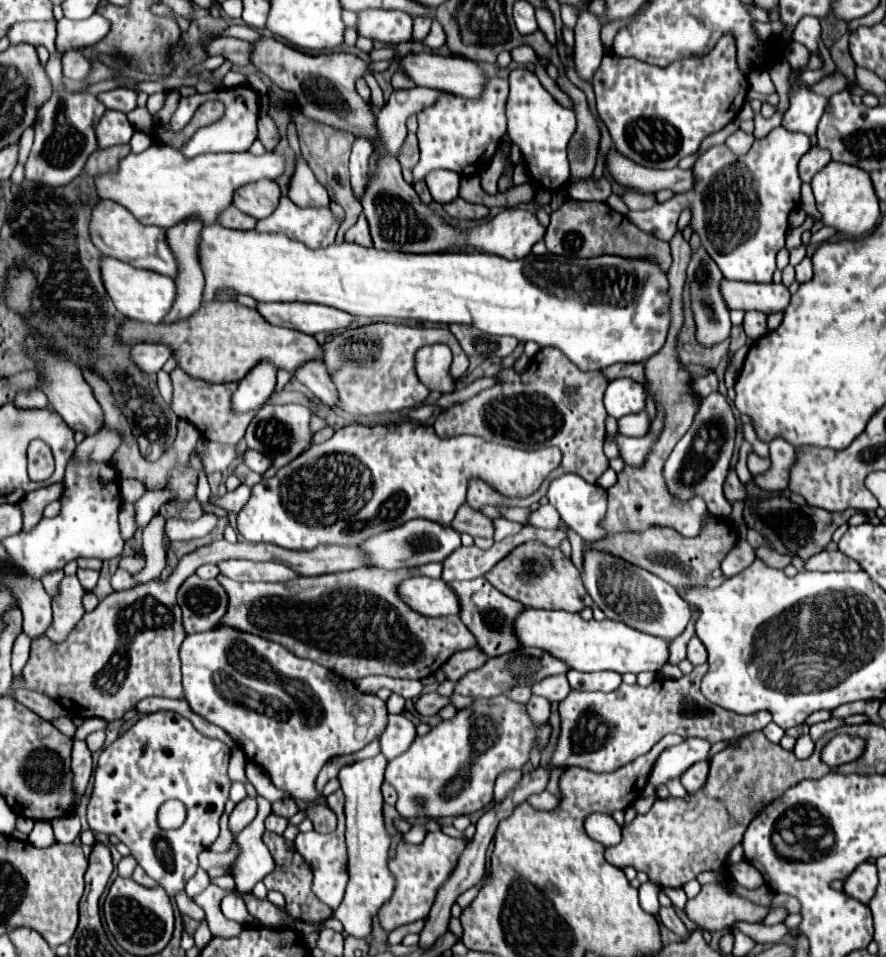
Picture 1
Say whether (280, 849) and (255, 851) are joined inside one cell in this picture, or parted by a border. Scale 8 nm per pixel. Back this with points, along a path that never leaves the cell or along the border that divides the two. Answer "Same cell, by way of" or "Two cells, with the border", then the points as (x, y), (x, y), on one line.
Two cells, with the border (262, 881), (274, 869), (273, 856), (271, 855), (271, 852), (269, 851), (269, 849), (267, 849), (267, 846), (265, 844)

